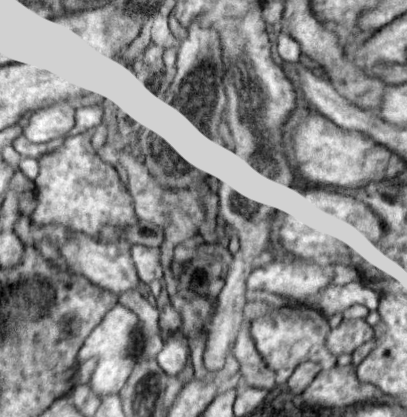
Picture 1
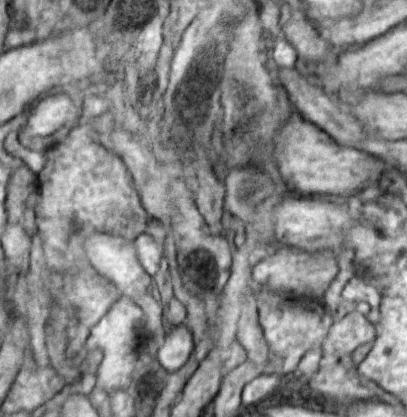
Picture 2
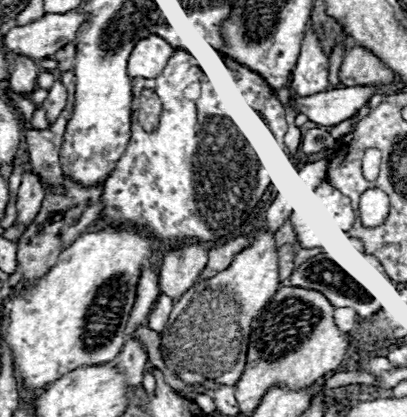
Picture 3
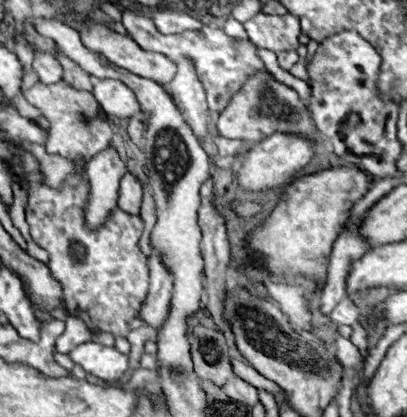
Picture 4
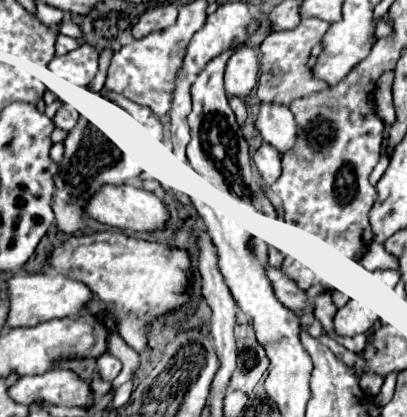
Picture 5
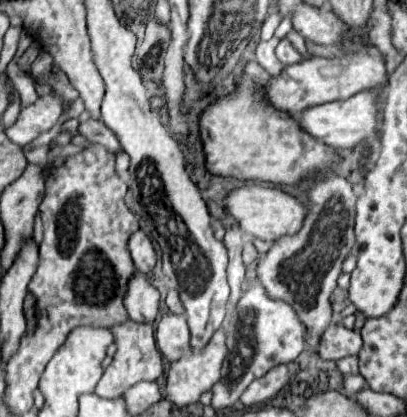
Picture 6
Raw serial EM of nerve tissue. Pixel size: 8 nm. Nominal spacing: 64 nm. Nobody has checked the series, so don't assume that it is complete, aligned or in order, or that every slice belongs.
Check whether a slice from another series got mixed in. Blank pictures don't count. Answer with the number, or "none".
3

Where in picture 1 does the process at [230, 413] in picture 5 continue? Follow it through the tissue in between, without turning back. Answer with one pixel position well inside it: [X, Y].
[161, 35]

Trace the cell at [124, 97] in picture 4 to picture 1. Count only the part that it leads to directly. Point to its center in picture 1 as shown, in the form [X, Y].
[174, 361]

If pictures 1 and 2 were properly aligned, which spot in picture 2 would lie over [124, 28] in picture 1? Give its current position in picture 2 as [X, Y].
[114, 43]

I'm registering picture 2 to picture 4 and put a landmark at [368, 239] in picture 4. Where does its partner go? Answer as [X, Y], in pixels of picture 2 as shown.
[338, 108]

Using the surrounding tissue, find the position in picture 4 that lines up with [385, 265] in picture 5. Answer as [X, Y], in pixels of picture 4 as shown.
[71, 342]

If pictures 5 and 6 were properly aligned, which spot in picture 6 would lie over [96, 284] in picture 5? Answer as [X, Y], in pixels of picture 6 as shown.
[305, 133]

